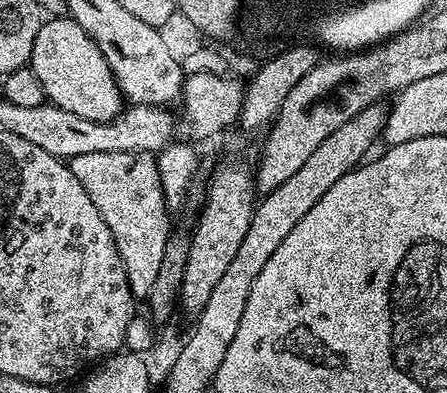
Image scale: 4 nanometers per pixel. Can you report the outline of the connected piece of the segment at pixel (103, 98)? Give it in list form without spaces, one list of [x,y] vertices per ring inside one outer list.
[[[51,17],[37,29],[37,39],[33,41],[33,53],[29,64],[31,72],[41,81],[41,89],[46,102],[77,113],[88,121],[116,119],[124,110],[125,100],[113,73],[109,61],[97,49],[97,45],[70,17]]]

